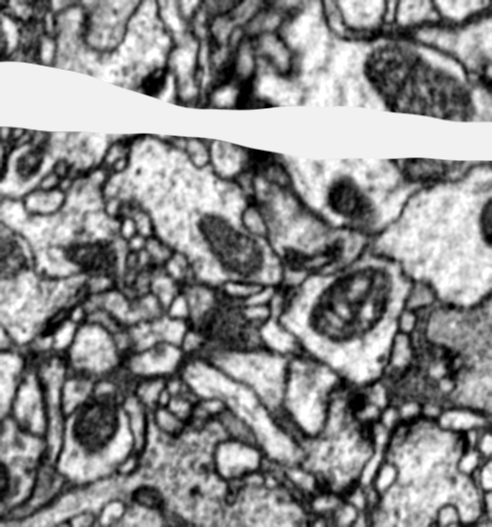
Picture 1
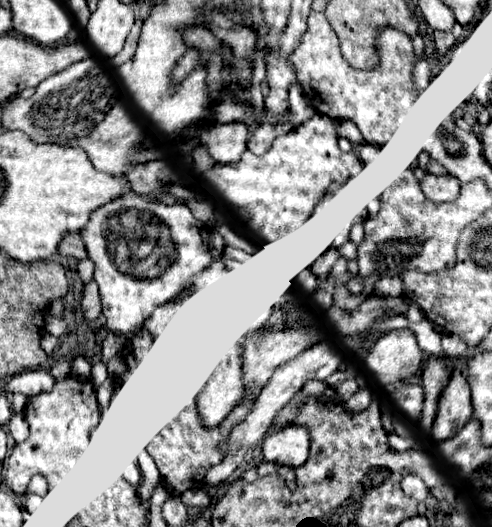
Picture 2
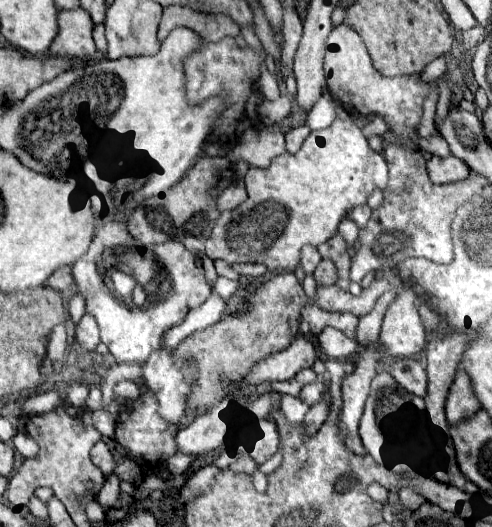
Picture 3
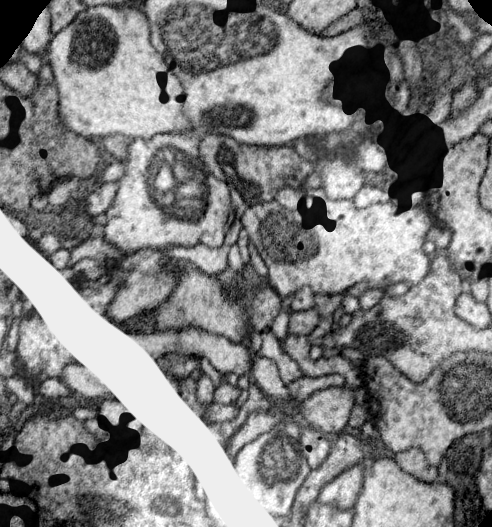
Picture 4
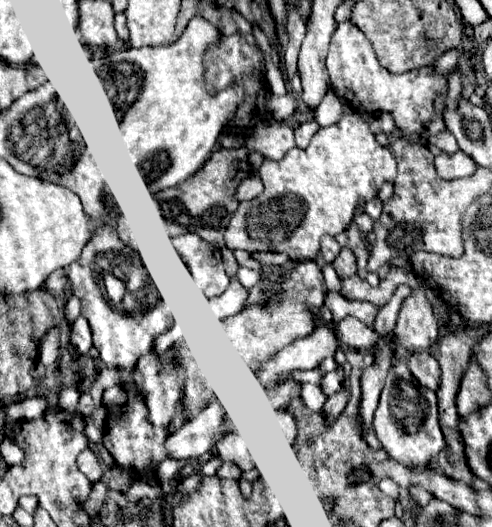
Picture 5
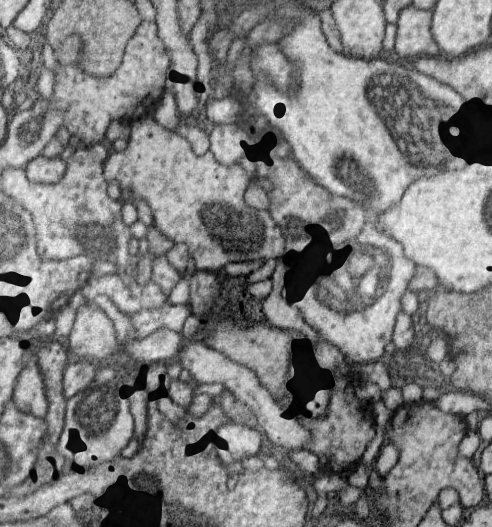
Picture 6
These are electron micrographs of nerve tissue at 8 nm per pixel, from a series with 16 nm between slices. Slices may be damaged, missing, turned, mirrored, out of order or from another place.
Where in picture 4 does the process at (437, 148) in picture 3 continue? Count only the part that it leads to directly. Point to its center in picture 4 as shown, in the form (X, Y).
(479, 290)

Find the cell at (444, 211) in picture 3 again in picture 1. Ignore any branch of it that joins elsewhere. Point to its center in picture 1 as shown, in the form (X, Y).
(75, 240)

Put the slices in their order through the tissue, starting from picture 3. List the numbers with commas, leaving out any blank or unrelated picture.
3, 5, 4, 6, 1, 2

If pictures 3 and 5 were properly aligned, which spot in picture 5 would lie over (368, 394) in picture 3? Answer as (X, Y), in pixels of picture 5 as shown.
(384, 386)

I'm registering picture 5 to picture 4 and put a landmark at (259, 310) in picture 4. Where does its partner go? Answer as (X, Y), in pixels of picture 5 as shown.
(307, 287)

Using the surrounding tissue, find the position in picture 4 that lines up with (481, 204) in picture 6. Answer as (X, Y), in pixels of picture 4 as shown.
(116, 57)

